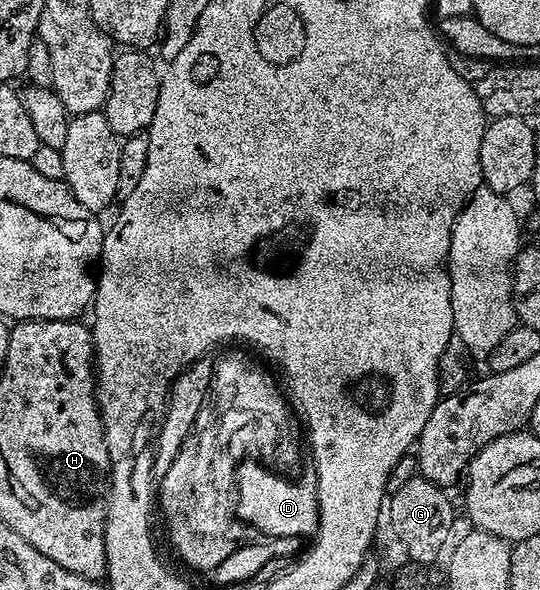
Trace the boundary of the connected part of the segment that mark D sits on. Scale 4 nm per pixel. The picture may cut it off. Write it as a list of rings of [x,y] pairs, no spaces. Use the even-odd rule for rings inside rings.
[[[247,458],[236,468],[235,493],[236,517],[261,530],[266,537],[305,538],[313,536],[319,529],[319,486],[314,477],[307,477],[303,484],[293,482],[264,463]]]

